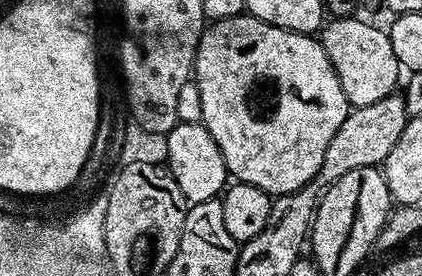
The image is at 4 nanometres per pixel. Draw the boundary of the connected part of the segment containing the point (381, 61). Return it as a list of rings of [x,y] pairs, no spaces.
[[[329,18],[318,38],[326,49],[326,57],[330,57],[330,65],[334,65],[334,73],[338,73],[342,93],[346,93],[349,104],[352,107],[365,107],[374,105],[374,101],[382,101],[382,97],[397,90],[396,82],[402,76],[402,68],[398,57],[394,57],[394,49],[385,28],[375,27],[364,19],[352,18]]]

